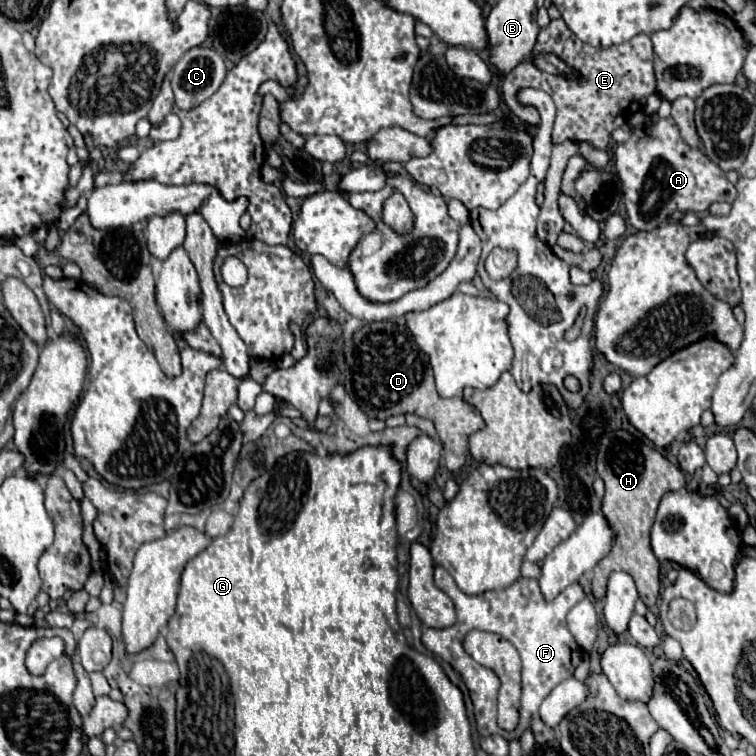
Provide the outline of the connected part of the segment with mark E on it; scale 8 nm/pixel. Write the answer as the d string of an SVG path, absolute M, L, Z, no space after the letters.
M562 18L552 20L548 28L542 28L536 40L536 46L532 50L532 56L544 54L544 52L554 52L560 56L566 64L576 68L582 74L582 80L566 80L560 76L546 74L538 70L532 60L520 62L504 80L502 86L502 96L508 108L520 118L522 122L531 126L536 126L539 121L539 113L533 106L523 106L518 100L518 92L522 86L538 88L544 90L546 94L552 96L558 114L554 122L554 132L552 132L552 142L564 142L564 140L574 140L574 142L590 142L592 146L604 150L608 146L610 134L614 128L622 126L626 122L624 114L630 112L630 104L634 100L634 110L642 110L646 104L646 98L654 94L656 90L656 78L654 78L654 54L652 54L652 42L648 34L638 34L632 40L620 44L620 46L610 46L610 48L594 48L588 46L586 42L580 42L572 30L564 24Z

